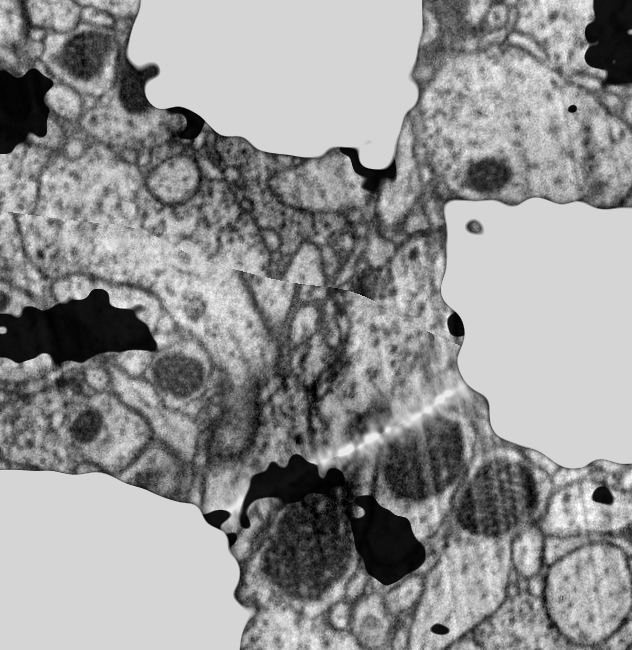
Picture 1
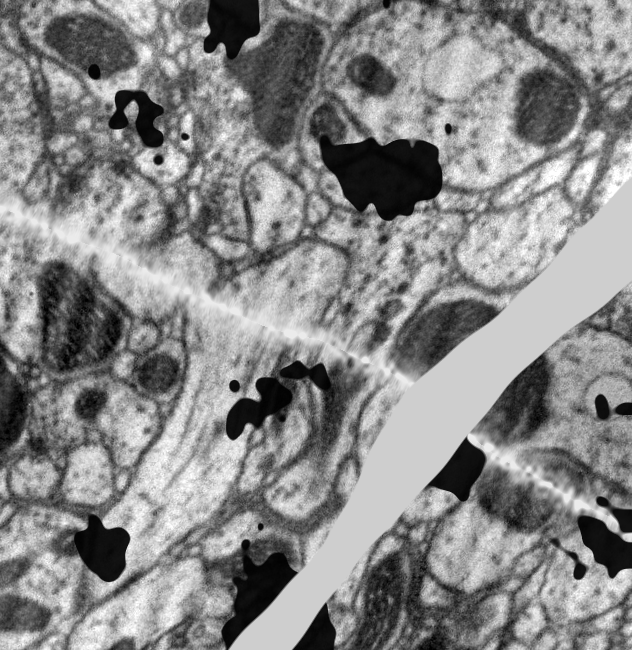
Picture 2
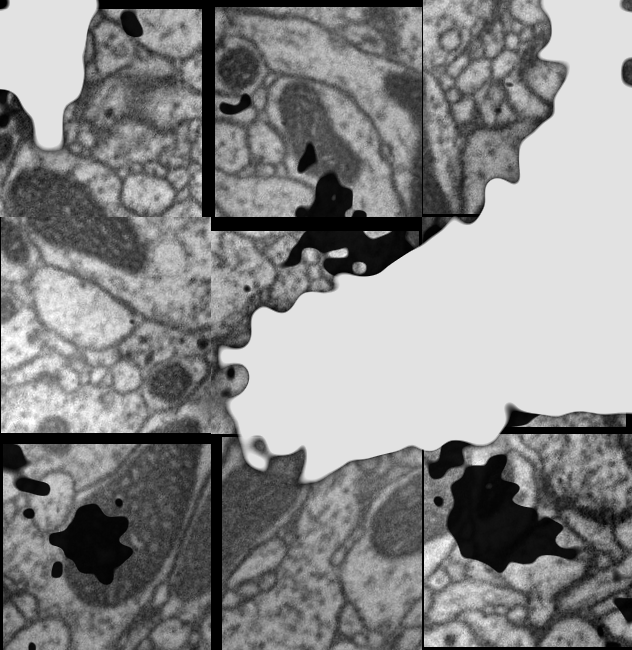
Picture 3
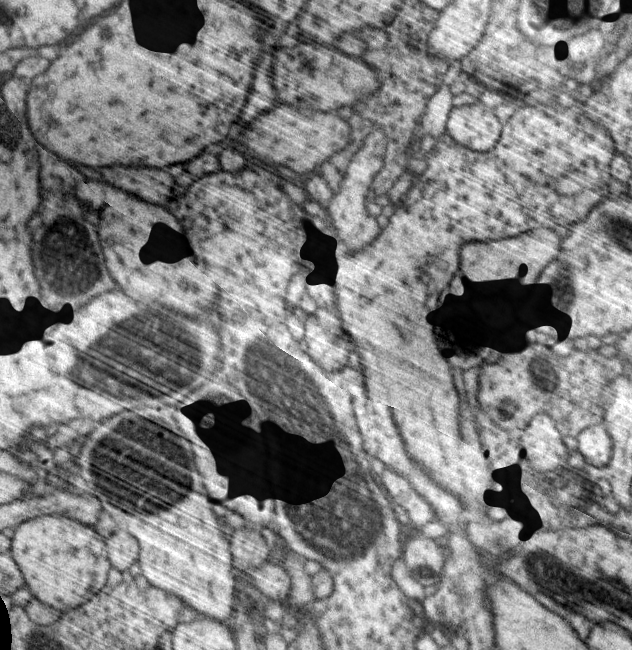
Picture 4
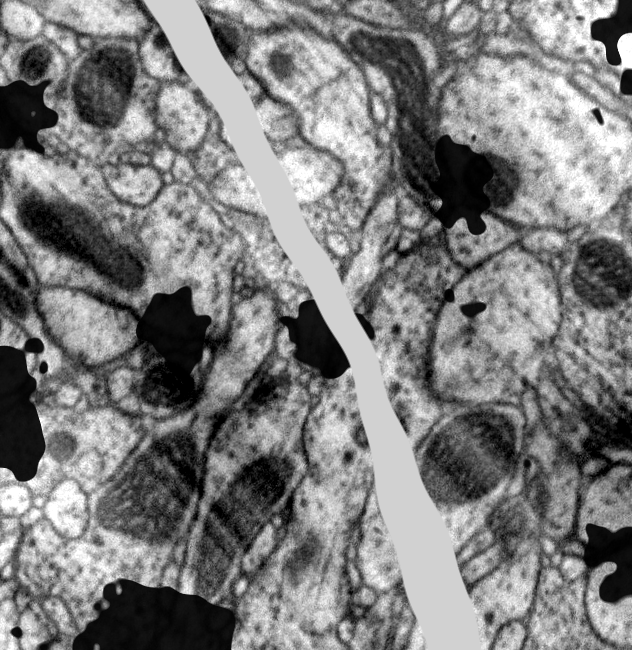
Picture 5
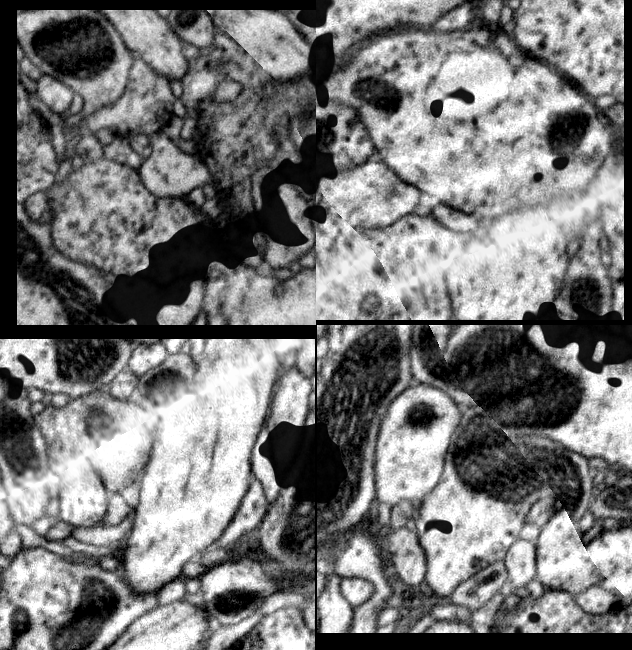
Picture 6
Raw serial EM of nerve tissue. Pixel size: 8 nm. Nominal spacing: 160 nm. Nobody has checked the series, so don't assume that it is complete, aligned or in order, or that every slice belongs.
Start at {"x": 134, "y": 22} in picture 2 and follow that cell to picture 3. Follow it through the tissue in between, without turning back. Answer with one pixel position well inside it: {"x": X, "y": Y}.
{"x": 227, "y": 148}

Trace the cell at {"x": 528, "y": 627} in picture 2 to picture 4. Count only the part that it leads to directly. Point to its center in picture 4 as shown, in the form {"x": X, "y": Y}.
{"x": 124, "y": 549}

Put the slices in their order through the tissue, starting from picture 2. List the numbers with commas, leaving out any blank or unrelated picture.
2, 6, 4, 1, 5, 3

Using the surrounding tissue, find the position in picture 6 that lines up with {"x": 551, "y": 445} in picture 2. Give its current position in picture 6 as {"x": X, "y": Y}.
{"x": 535, "y": 428}

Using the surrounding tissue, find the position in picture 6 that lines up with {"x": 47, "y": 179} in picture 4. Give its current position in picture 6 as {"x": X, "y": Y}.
{"x": 605, "y": 213}

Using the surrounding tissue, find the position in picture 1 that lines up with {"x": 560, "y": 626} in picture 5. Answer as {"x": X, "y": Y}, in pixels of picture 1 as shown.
{"x": 524, "y": 631}

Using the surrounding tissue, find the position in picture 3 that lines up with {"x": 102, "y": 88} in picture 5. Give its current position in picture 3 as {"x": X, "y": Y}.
{"x": 135, "y": 89}

